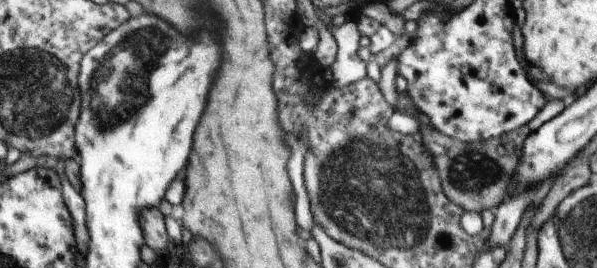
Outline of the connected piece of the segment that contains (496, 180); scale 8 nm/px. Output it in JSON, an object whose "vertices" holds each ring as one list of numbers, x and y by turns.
{"vertices":[[407,91,398,94,393,109,416,117,420,122,421,143,434,159,443,191,452,202,461,206,465,212,476,211,481,213,483,209,493,211,497,205,511,195,509,181,511,181,511,175,514,173,519,157,521,157,521,145,531,131,527,124,504,133,501,137,477,143,463,143,429,125,429,122,413,105,411,96]]}

